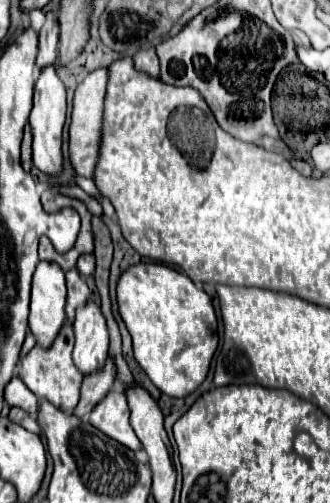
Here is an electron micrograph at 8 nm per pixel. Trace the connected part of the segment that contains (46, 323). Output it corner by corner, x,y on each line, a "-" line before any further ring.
39,261
31,283
31,311
29,331
35,335
39,347
47,349
59,335
65,315
65,273
57,263

